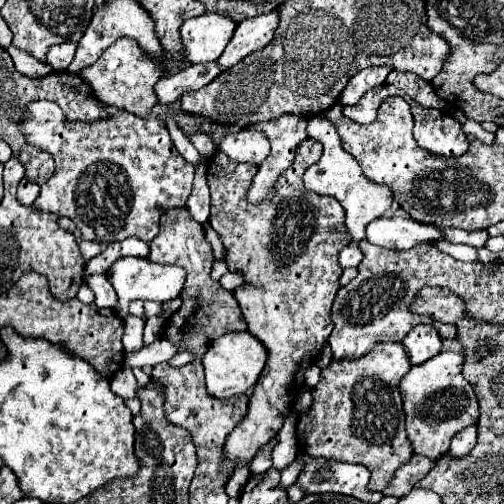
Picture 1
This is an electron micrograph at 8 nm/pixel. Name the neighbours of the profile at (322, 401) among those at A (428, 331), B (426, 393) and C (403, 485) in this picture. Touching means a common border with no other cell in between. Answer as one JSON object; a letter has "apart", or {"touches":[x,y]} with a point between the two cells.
{"A":{"touches":[407,353]},"B":{"touches":[403,410]},"C":{"touches":[395,471]}}

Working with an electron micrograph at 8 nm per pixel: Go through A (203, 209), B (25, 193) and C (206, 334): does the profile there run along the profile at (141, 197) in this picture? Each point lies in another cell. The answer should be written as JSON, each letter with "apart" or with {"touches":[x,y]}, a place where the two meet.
{"A":{"touches":[192,184]},"B":{"touches":[38,196]},"C":{"touches":[159,219]}}

